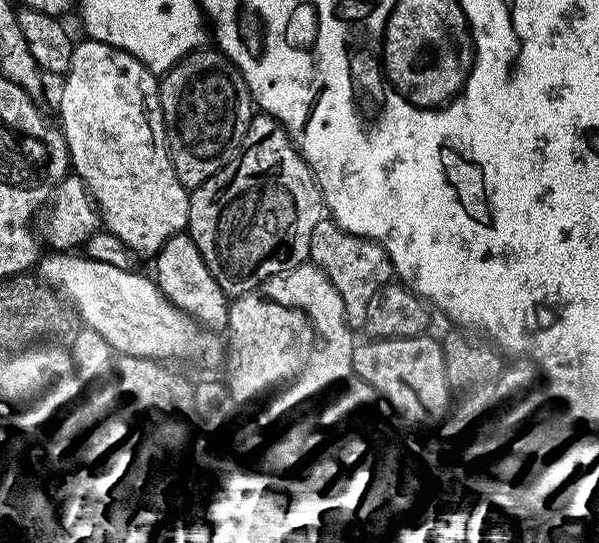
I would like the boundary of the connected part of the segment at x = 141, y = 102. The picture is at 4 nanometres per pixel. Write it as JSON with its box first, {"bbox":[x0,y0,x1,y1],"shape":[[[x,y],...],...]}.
{"bbox":[58,38,190,257],"shape":[[[85,38],[83,42],[77,42],[73,46],[70,65],[62,76],[64,84],[60,87],[60,120],[58,120],[58,126],[64,132],[71,170],[88,187],[88,194],[91,195],[92,202],[96,204],[106,230],[114,233],[114,237],[118,237],[118,241],[122,241],[122,245],[129,247],[133,256],[148,255],[148,257],[155,257],[162,249],[162,245],[166,245],[170,236],[181,234],[187,228],[188,196],[190,194],[189,188],[184,187],[178,181],[172,159],[168,155],[168,134],[164,132],[164,111],[160,107],[160,85],[157,76],[145,69],[140,64],[139,59],[135,59],[130,53],[126,53],[122,49],[111,47],[109,43],[100,43],[96,39],[89,38]]]}

